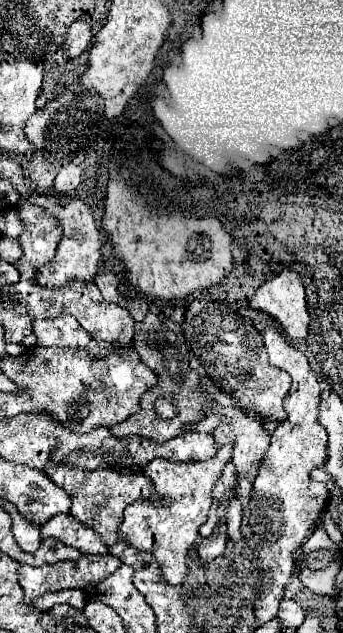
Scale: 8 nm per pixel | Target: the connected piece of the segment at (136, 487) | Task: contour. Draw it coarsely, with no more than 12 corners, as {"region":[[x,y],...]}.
{"region":[[45,473],[71,497],[71,515],[105,545],[118,540],[127,505],[157,497],[143,473]]}

